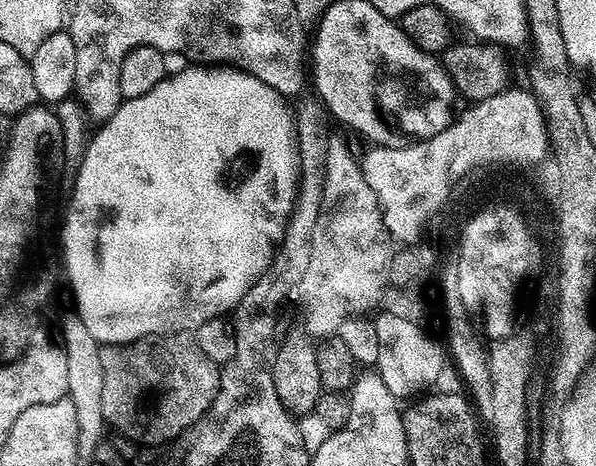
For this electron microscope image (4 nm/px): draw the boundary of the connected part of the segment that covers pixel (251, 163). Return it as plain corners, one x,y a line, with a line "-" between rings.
191,65
184,69
184,73
176,73
160,81
156,89
144,93
144,97
132,97
125,100
118,106
116,113
101,124
102,127
93,132
90,136
90,144
82,158
82,164
78,167
77,175
73,176
74,196
70,199
70,204
66,207
66,220
62,223
62,251
66,254
66,263
64,259
64,279
70,282
70,287
74,290
74,303
77,313
84,326
92,333
92,337
101,345
117,345
120,343
134,343
138,339
148,339
156,335
173,335
175,333
193,333
198,330
204,321
212,321
229,316
236,304
252,289
256,280
268,269
268,265
274,256
276,241
282,238
282,232
286,230
286,223
290,219
290,210
294,208
294,199
298,195
298,143
294,139
294,117
291,104
280,93
264,81
260,81
247,74
246,71
239,71
236,67
229,65

